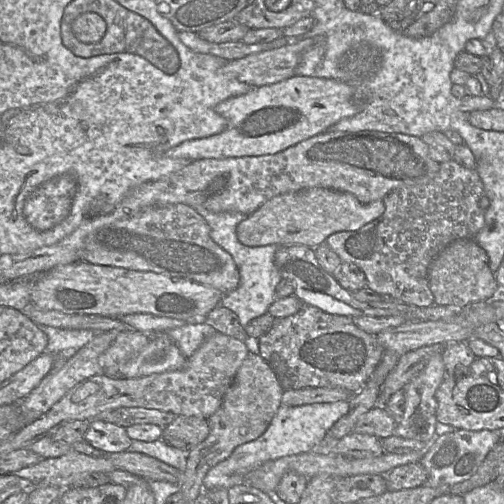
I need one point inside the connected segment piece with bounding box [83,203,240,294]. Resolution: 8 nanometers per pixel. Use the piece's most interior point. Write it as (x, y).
(174, 240)

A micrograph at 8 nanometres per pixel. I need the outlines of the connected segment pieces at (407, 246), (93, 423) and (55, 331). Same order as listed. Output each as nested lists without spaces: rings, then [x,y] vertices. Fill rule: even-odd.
[[[450,160],[441,163],[439,170],[427,182],[404,186],[388,193],[383,199],[385,211],[378,219],[355,231],[333,233],[327,238],[326,244],[342,262],[353,263],[364,272],[368,288],[405,304],[431,306],[435,301],[429,287],[429,266],[448,244],[458,239],[474,238],[484,227],[485,211],[479,206],[482,195],[483,184],[477,171]]]
[[[89,420],[90,426],[84,435],[84,441],[103,453],[127,451],[132,440],[126,428],[100,420]]]
[[[39,326],[47,335],[45,353],[54,357],[72,357],[86,345],[96,334],[87,329],[62,329],[52,326]]]

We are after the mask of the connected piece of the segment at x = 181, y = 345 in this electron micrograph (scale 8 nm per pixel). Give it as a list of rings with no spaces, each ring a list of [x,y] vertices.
[[[199,320],[186,322],[166,333],[184,357],[189,358],[208,337],[216,332],[205,320]]]

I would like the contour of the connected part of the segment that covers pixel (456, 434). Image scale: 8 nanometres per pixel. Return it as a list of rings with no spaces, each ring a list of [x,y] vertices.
[[[456,429],[453,432],[436,436],[427,447],[420,460],[427,473],[425,486],[432,488],[450,488],[470,479],[485,460],[488,453],[500,442],[498,431],[470,431]]]

